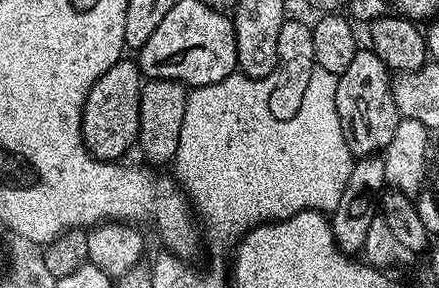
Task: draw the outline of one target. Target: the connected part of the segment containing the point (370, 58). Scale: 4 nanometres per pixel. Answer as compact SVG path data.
M359 48L343 74L337 77L337 116L341 120L341 132L345 132L345 140L349 144L352 155L366 156L386 150L389 140L393 140L393 132L400 120L400 112L393 100L391 80L393 74L370 48Z

